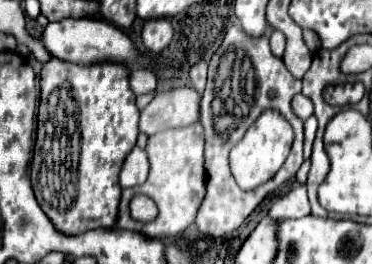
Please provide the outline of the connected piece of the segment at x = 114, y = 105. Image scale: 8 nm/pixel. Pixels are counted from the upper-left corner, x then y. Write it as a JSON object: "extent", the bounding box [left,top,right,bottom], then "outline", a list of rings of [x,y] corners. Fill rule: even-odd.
{"extent":[31,59,139,235],"outline":[[[51,59],[41,69],[41,101],[37,111],[37,139],[31,159],[31,183],[41,209],[65,235],[79,235],[97,227],[113,227],[117,221],[121,201],[119,171],[129,155],[129,149],[135,147],[139,133],[137,97],[129,87],[129,75],[131,71],[127,65],[103,61],[93,65],[73,65]]]}

